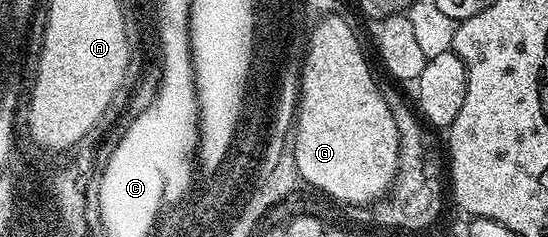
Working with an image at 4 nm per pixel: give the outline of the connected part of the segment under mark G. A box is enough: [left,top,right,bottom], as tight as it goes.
[299,19,399,207]

